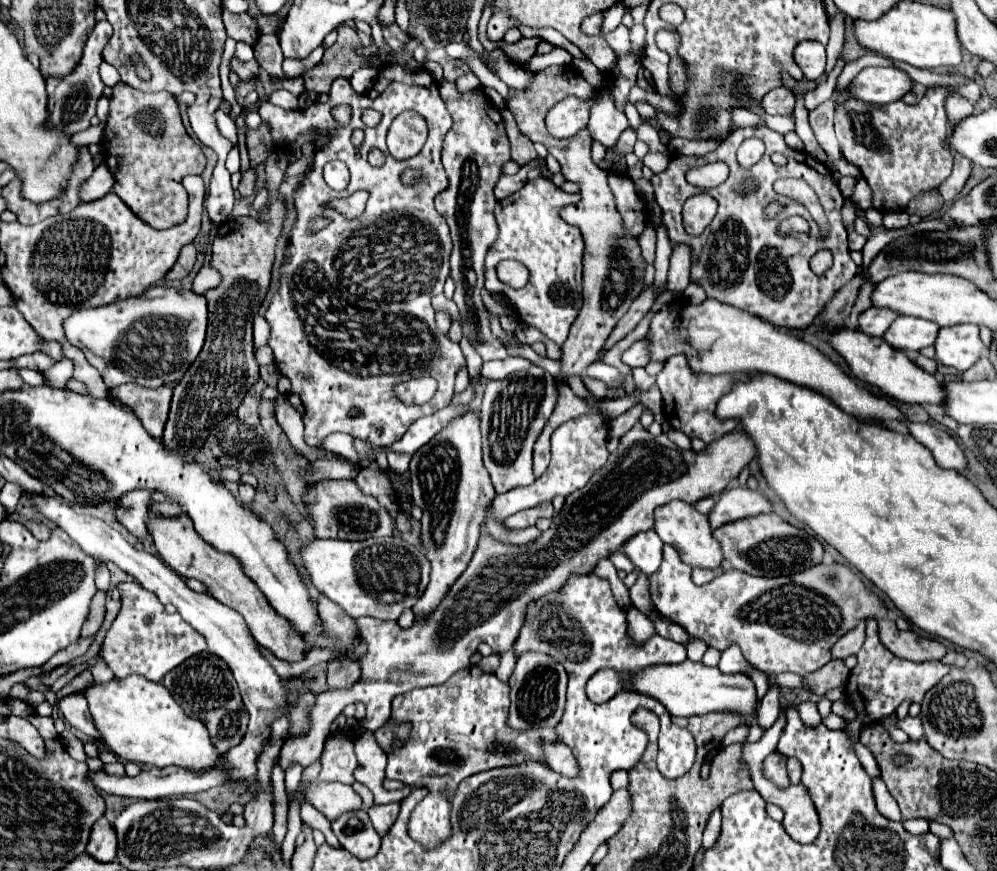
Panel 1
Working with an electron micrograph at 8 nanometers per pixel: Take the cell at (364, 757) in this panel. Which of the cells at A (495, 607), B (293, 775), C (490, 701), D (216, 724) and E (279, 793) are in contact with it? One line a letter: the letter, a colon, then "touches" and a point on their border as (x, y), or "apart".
A: touches (366, 728)
B: apart
C: touches (386, 765)
D: apart
E: apart

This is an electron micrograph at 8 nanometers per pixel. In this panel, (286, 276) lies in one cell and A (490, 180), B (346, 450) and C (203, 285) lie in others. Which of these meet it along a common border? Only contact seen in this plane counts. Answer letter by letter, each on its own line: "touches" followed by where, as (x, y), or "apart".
A: touches (446, 175)
B: touches (335, 432)
C: apart

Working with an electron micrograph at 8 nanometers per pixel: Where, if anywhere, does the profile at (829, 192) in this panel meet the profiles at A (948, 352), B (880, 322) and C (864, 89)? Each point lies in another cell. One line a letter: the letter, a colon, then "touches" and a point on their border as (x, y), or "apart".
A: apart
B: apart
C: apart

